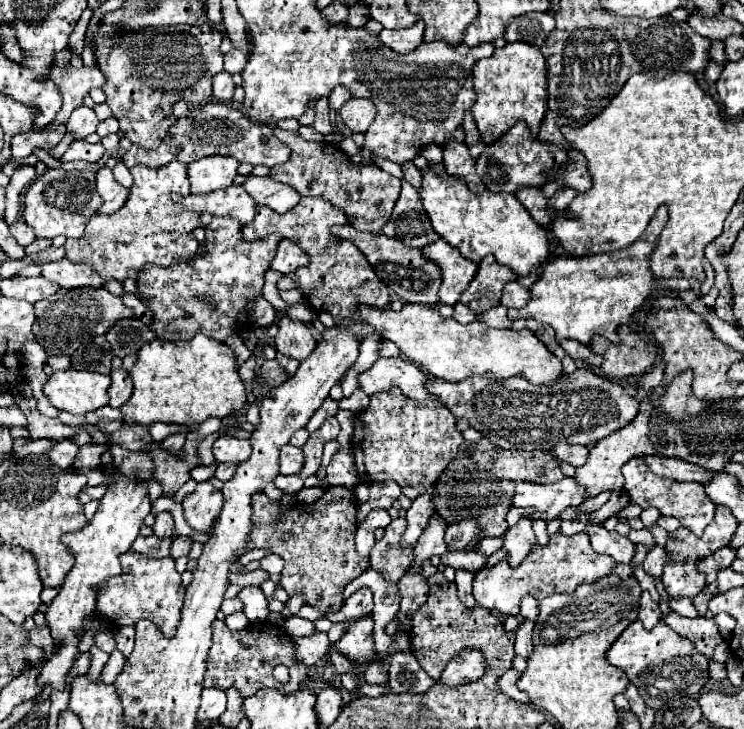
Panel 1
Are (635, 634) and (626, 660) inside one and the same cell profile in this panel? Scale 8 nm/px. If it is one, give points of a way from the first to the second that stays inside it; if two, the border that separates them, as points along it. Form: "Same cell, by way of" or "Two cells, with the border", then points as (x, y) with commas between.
Same cell, by way of (632, 648)

